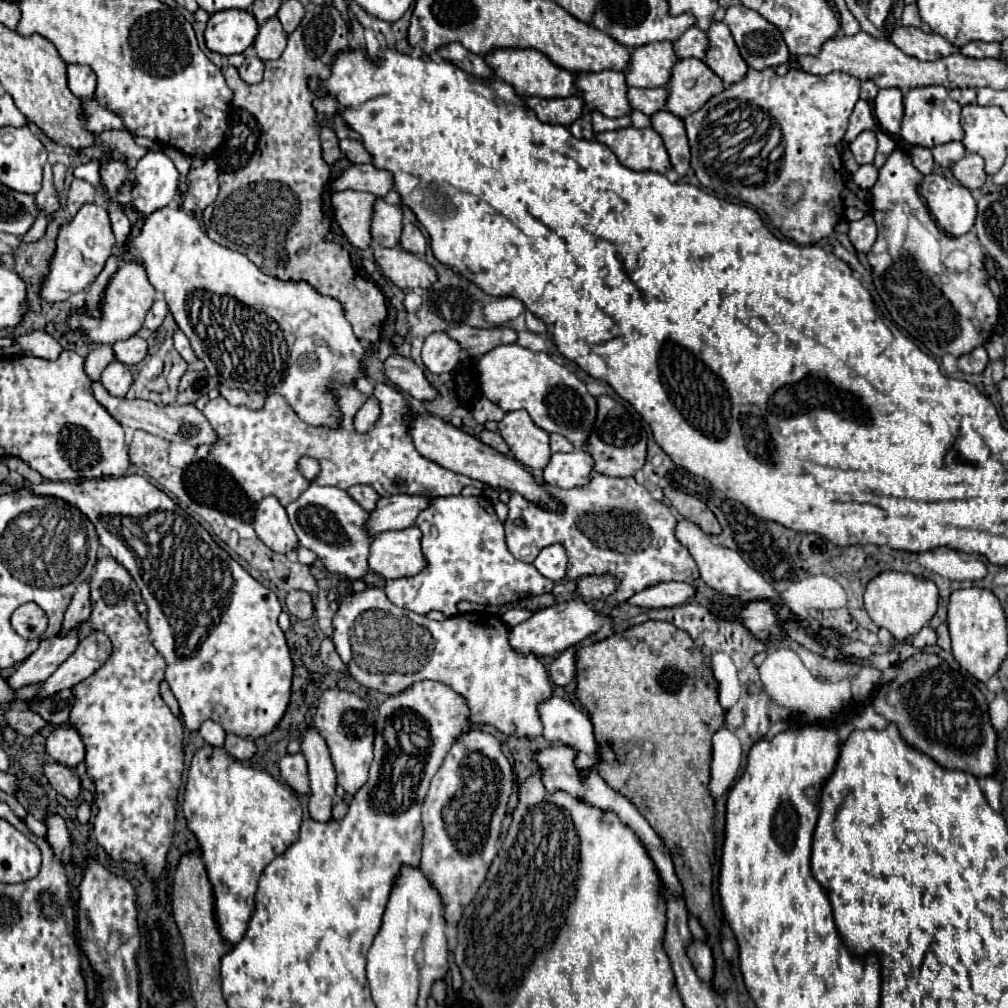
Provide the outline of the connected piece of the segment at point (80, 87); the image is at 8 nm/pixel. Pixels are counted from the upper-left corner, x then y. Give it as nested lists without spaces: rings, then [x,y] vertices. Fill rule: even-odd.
[[[68,64],[68,86],[78,98],[94,98],[96,90],[96,74],[90,66]]]

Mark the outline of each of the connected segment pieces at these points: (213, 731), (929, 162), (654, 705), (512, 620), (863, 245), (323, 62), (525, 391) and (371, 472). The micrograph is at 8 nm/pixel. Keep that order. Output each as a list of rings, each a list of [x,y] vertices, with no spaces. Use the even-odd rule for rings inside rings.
[[[206,720],[206,722],[200,726],[198,734],[200,734],[202,740],[204,740],[206,744],[210,744],[210,746],[222,746],[222,744],[224,744],[224,736],[226,736],[226,732],[224,732],[216,722],[212,722],[212,720]]]
[[[914,146],[908,154],[910,154],[914,166],[916,166],[924,176],[934,170],[934,158],[930,156],[930,154],[932,154],[930,148],[916,148],[916,146]]]
[[[642,622],[622,632],[614,632],[602,642],[580,646],[576,650],[576,696],[578,702],[588,710],[594,724],[594,736],[598,742],[598,772],[604,782],[626,796],[650,826],[664,840],[676,876],[682,884],[686,908],[700,920],[708,932],[708,944],[714,954],[714,980],[712,988],[718,994],[728,990],[730,964],[724,960],[720,950],[718,916],[712,902],[712,866],[710,854],[714,848],[714,800],[708,792],[710,782],[710,758],[712,758],[712,734],[724,726],[726,712],[718,704],[718,682],[708,668],[708,658],[696,654],[692,638],[678,630],[670,622]]]
[[[510,608],[502,614],[502,620],[508,624],[508,626],[516,626],[520,622],[524,622],[526,618],[530,616],[530,610],[520,610],[520,608]]]
[[[866,214],[862,220],[850,222],[848,238],[858,252],[868,252],[876,242],[876,224],[874,224],[872,216]]]
[[[312,6],[312,12],[306,12],[296,32],[288,36],[288,46],[282,52],[282,56],[278,60],[266,62],[266,72],[264,72],[262,82],[246,84],[240,78],[238,70],[234,66],[228,66],[224,76],[226,76],[228,86],[234,90],[232,102],[234,106],[246,108],[258,120],[260,138],[258,138],[256,152],[252,154],[250,162],[242,170],[234,174],[222,172],[218,176],[218,182],[220,182],[218,198],[214,204],[202,210],[202,220],[206,226],[206,234],[214,242],[248,256],[262,272],[282,278],[282,280],[306,280],[320,294],[336,298],[344,306],[346,318],[352,324],[354,334],[360,340],[376,342],[382,334],[382,322],[388,318],[386,298],[372,280],[360,276],[354,270],[350,262],[350,254],[342,244],[330,242],[324,238],[324,234],[332,226],[332,214],[326,210],[326,204],[324,204],[332,170],[322,158],[322,148],[320,148],[322,126],[318,122],[318,112],[312,108],[312,102],[326,94],[324,90],[312,92],[308,88],[308,78],[312,76],[320,80],[328,78],[330,68],[332,68],[332,58],[340,50],[346,50],[348,44],[350,44],[350,34],[338,10],[334,6]]]
[[[504,344],[482,356],[478,372],[484,396],[502,410],[510,412],[524,408],[542,430],[568,438],[576,448],[586,446],[588,434],[592,434],[596,422],[596,398],[588,394],[584,382],[580,382],[576,374],[556,364],[546,352],[532,352],[518,344]]]
[[[376,384],[374,394],[380,400],[382,416],[368,434],[358,434],[352,426],[354,414],[366,402],[366,394],[354,386],[334,386],[334,390],[338,394],[338,406],[344,416],[340,430],[314,428],[304,424],[278,394],[268,396],[266,406],[258,412],[244,406],[230,406],[222,396],[210,400],[202,412],[220,436],[220,440],[212,446],[210,460],[226,468],[254,502],[260,502],[272,494],[280,500],[282,506],[294,502],[308,488],[308,480],[300,476],[296,468],[300,456],[312,456],[320,460],[322,472],[316,484],[336,486],[342,490],[348,490],[354,484],[368,484],[380,496],[428,494],[438,498],[456,496],[464,486],[470,484],[478,488],[484,486],[464,474],[454,474],[452,470],[430,462],[414,448],[412,436],[406,428],[412,408],[396,386]]]

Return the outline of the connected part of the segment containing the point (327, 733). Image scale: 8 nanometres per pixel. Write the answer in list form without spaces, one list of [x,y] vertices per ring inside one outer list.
[[[338,688],[326,690],[316,706],[314,726],[318,734],[328,744],[338,784],[348,792],[356,794],[360,786],[368,780],[368,768],[372,764],[372,742],[374,742],[374,712],[368,710],[368,704],[352,692],[344,692]]]

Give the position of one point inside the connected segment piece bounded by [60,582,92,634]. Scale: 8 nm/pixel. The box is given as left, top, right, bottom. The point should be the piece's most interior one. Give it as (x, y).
(79, 610)

